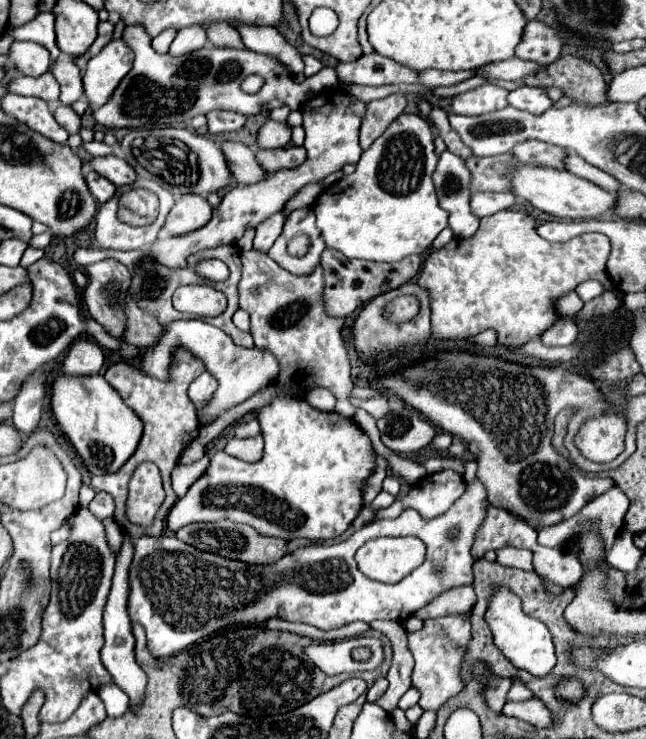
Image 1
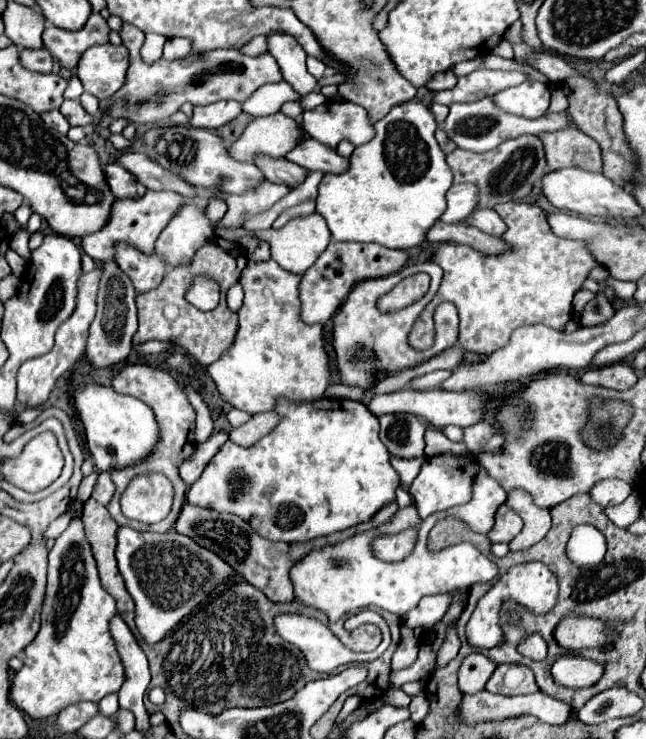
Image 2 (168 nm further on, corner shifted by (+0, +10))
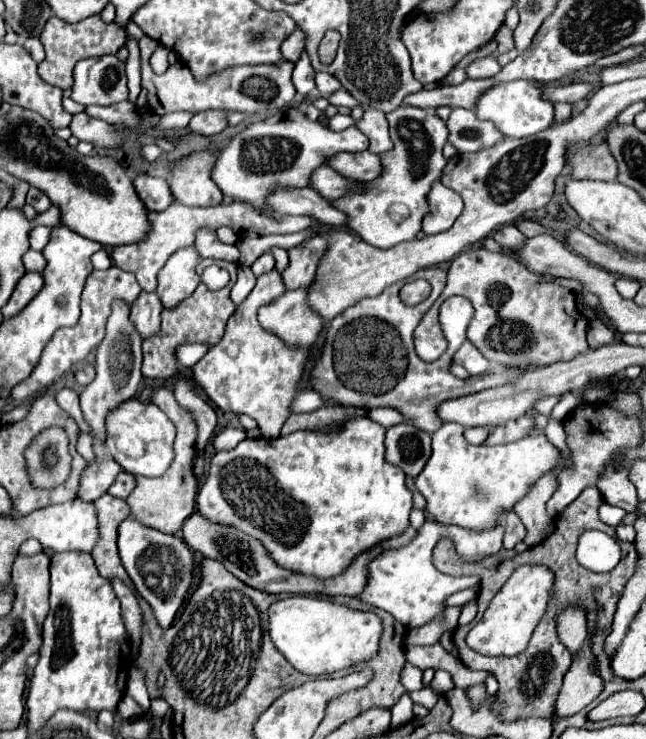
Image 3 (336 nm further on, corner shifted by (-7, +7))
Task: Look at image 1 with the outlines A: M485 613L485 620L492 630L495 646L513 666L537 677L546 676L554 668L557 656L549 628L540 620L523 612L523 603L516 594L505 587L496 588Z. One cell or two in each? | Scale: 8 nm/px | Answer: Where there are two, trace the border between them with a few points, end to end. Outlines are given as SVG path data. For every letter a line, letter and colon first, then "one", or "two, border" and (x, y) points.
A: one

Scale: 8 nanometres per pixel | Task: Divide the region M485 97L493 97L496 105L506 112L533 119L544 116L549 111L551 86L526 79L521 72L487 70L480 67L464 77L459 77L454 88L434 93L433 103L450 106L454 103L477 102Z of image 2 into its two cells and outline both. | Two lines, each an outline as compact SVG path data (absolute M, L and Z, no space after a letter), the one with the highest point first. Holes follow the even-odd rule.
M480 67L464 77L459 77L454 88L434 93L433 103L450 106L454 103L477 102L485 97L493 97L525 80L526 76L521 72L487 70Z
M527 79L498 92L493 100L506 112L526 118L538 118L549 111L551 86Z

